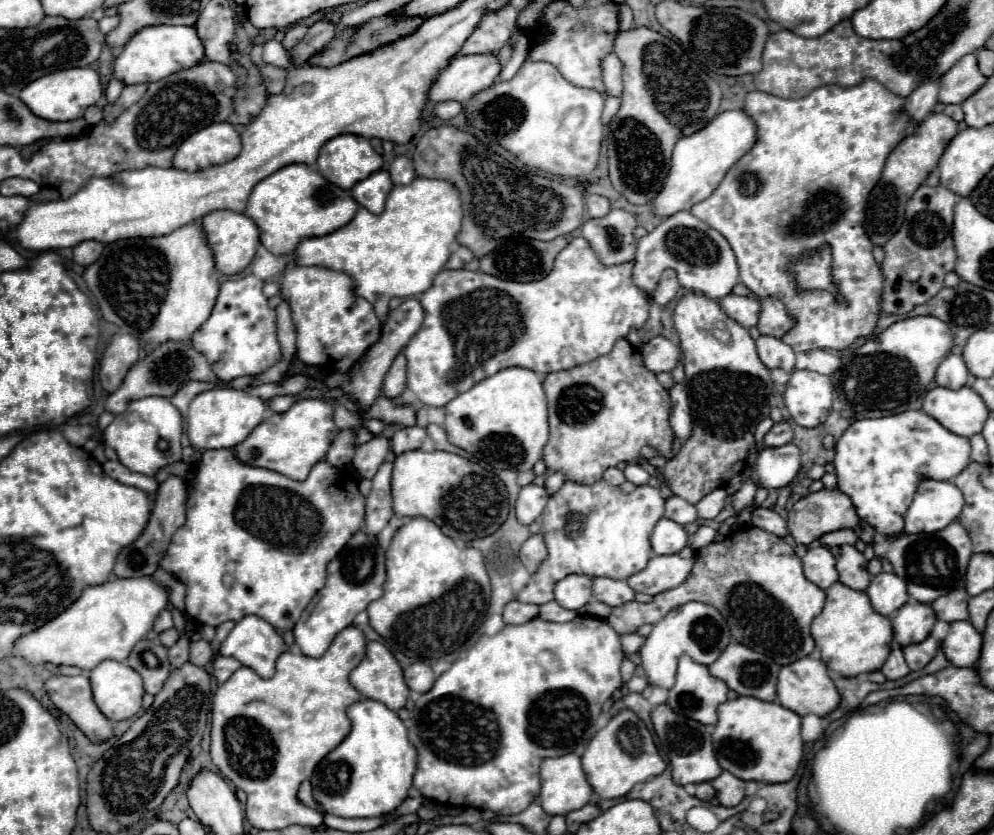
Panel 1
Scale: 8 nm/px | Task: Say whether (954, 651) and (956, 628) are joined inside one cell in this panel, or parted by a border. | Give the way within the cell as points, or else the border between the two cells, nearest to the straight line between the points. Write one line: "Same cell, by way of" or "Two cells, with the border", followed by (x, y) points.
Same cell, by way of (966, 653)

